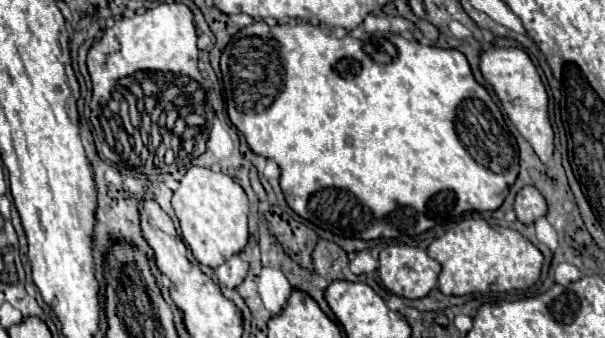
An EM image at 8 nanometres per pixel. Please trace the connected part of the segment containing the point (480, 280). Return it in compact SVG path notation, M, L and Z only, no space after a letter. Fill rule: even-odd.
M470 218L452 226L428 246L428 256L438 260L442 266L438 290L446 296L530 288L540 276L544 260L540 250L520 232L512 228L490 226L484 218Z

